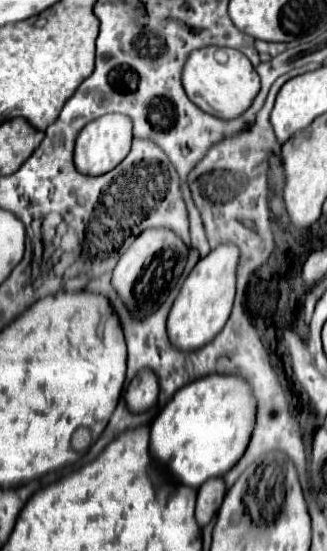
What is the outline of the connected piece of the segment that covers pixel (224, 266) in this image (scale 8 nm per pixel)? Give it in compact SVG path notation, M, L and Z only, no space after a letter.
M222 243L202 257L192 273L186 277L168 317L170 343L182 351L196 351L208 345L226 325L234 295L236 295L236 267L240 261L240 249L232 243Z

